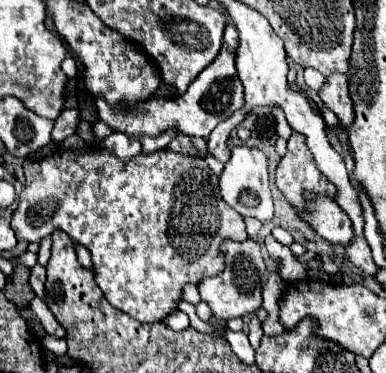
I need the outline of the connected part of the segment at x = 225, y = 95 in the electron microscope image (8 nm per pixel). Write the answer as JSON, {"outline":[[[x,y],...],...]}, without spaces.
{"outline":[[[228,19],[228,29],[224,31],[224,49],[220,49],[216,61],[212,61],[212,65],[208,65],[208,69],[204,69],[196,77],[196,81],[188,87],[188,93],[180,95],[174,101],[162,99],[162,97],[152,97],[146,101],[138,101],[134,107],[130,107],[126,101],[122,101],[120,105],[108,105],[106,99],[100,97],[96,101],[100,121],[108,123],[112,129],[116,129],[120,133],[136,137],[136,139],[142,139],[142,135],[156,135],[172,125],[176,125],[180,129],[180,133],[206,139],[210,135],[210,131],[220,121],[224,121],[236,109],[240,109],[240,105],[244,105],[244,93],[242,93],[240,79],[236,77],[236,65],[234,65],[236,47],[238,47],[238,29]]]}

